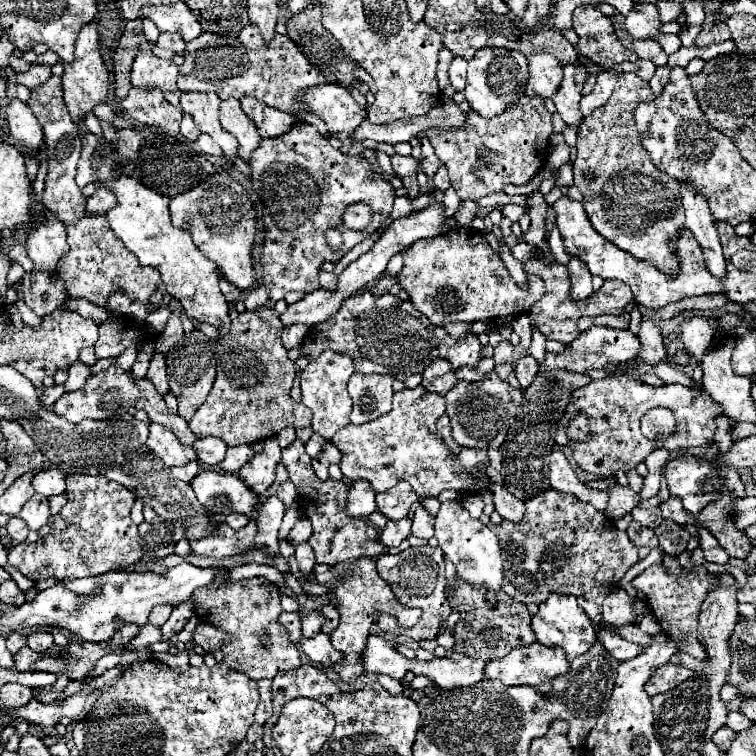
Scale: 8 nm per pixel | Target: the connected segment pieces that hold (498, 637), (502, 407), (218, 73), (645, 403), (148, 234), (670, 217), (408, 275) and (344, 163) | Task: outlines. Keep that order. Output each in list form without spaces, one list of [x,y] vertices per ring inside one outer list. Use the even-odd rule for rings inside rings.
[[[456,578],[454,584],[446,586],[446,596],[448,604],[452,610],[460,612],[460,620],[454,628],[454,660],[460,658],[482,658],[482,660],[492,660],[506,656],[510,650],[528,646],[536,642],[534,632],[530,628],[530,612],[526,604],[512,600],[504,590],[500,592],[484,592],[484,588],[476,588],[476,584],[468,584],[460,578]]]
[[[496,370],[488,372],[478,382],[458,380],[454,388],[446,394],[446,416],[450,418],[452,438],[462,448],[500,448],[506,440],[506,430],[510,428],[510,422],[514,420],[522,400],[522,390],[504,382],[496,374]]]
[[[204,32],[184,50],[184,64],[178,74],[180,92],[216,92],[222,100],[252,96],[262,100],[266,106],[278,108],[282,112],[308,110],[300,100],[300,92],[328,84],[320,70],[300,52],[300,48],[288,38],[276,34],[274,40],[258,50],[242,46],[236,38],[226,38],[220,34]]]
[[[610,376],[604,380],[592,380],[584,388],[572,394],[572,404],[568,406],[570,412],[582,412],[592,418],[592,441],[579,443],[574,452],[577,465],[592,472],[596,476],[614,478],[618,470],[632,470],[646,458],[646,438],[640,432],[640,418],[646,410],[654,406],[664,406],[676,412],[676,434],[674,434],[674,450],[678,448],[694,448],[694,446],[708,446],[716,432],[716,418],[724,416],[720,408],[716,408],[714,400],[704,390],[692,390],[682,384],[672,386],[650,386],[634,376]]]
[[[106,144],[104,152],[94,152],[92,168],[100,184],[110,188],[118,196],[118,206],[106,212],[110,220],[110,228],[116,232],[116,236],[126,244],[130,252],[136,254],[142,266],[150,266],[160,272],[162,280],[166,282],[168,294],[182,304],[182,310],[190,320],[208,322],[216,326],[218,336],[222,338],[230,328],[230,318],[228,318],[226,298],[218,288],[218,268],[194,246],[188,230],[180,230],[172,226],[168,212],[168,198],[146,188],[136,178],[128,178],[128,176],[112,178],[114,154],[110,144]]]
[[[632,72],[618,76],[610,100],[584,118],[578,130],[574,186],[584,194],[584,210],[598,234],[620,250],[630,252],[636,260],[650,262],[660,272],[676,276],[680,272],[680,260],[674,242],[684,228],[680,184],[650,162],[634,124],[636,106],[640,102],[652,102],[654,98],[646,80]]]
[[[460,226],[450,228],[446,236],[440,234],[412,244],[412,248],[404,252],[404,268],[398,274],[398,282],[410,294],[414,308],[424,312],[432,324],[444,326],[454,338],[470,332],[472,324],[460,322],[464,320],[462,314],[479,316],[484,324],[493,319],[512,322],[516,316],[526,314],[544,294],[544,282],[540,282],[538,276],[528,276],[528,288],[520,288],[484,234]]]
[[[302,122],[294,124],[286,136],[264,138],[260,142],[260,146],[256,148],[256,154],[252,154],[252,158],[250,158],[250,168],[252,168],[252,172],[250,172],[252,188],[260,196],[260,202],[264,208],[264,214],[262,214],[262,218],[264,218],[264,246],[262,246],[262,254],[260,254],[262,276],[260,276],[256,288],[252,288],[244,300],[246,308],[250,308],[250,310],[256,310],[260,306],[274,308],[274,304],[278,300],[282,300],[284,294],[290,290],[300,290],[300,292],[316,290],[320,266],[324,262],[338,262],[358,242],[366,240],[390,216],[392,204],[396,198],[394,186],[388,180],[370,176],[372,166],[364,156],[342,154],[340,150],[330,146],[330,142],[318,132],[316,126],[302,124]],[[358,202],[364,202],[370,206],[372,220],[364,230],[346,230],[342,224],[342,214],[346,212],[346,208],[350,204],[358,204]],[[328,228],[336,228],[342,232],[342,236],[344,236],[342,250],[332,252],[326,246],[326,230]]]

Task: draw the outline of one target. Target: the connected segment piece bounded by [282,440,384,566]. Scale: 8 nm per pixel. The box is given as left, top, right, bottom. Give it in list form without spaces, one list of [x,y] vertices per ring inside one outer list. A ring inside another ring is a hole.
[[[296,440],[292,446],[282,450],[282,464],[286,466],[290,480],[298,488],[298,500],[304,508],[306,518],[312,522],[314,532],[312,532],[312,538],[308,540],[308,544],[312,546],[318,564],[336,566],[342,562],[356,560],[360,556],[378,558],[384,552],[384,546],[378,540],[368,538],[368,534],[366,534],[368,524],[362,522],[360,518],[350,518],[346,514],[346,496],[348,496],[346,484],[334,482],[334,480],[326,480],[326,482],[318,480],[314,474],[312,462],[304,450],[304,444],[300,440]]]

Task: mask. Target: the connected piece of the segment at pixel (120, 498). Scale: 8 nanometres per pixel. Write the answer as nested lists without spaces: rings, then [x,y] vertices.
[[[70,474],[66,478],[66,498],[68,502],[54,518],[48,536],[34,544],[16,544],[8,552],[8,562],[16,566],[28,580],[76,580],[98,576],[122,566],[130,566],[144,556],[138,544],[138,526],[130,518],[130,508],[136,498],[128,488],[108,480],[102,474]]]

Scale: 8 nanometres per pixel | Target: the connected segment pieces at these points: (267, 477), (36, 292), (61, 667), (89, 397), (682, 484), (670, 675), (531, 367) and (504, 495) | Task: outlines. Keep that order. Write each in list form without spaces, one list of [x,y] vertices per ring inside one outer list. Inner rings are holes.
[[[268,438],[263,441],[263,450],[260,454],[256,454],[250,462],[246,462],[242,466],[242,470],[238,472],[238,476],[246,482],[246,486],[256,492],[256,494],[264,494],[274,478],[276,478],[276,468],[280,464],[280,446],[276,438]]]
[[[30,272],[30,274],[22,276],[20,284],[22,284],[20,290],[24,294],[24,302],[38,316],[44,316],[44,314],[52,312],[54,308],[62,306],[68,298],[64,282],[54,274]]]
[[[120,624],[120,628],[116,630],[112,642],[108,644],[100,644],[100,642],[84,642],[84,644],[74,644],[70,642],[68,646],[52,646],[48,648],[44,654],[38,654],[38,652],[32,652],[28,646],[22,648],[20,652],[14,654],[14,666],[16,670],[20,672],[26,672],[26,670],[42,670],[42,672],[52,672],[52,674],[68,674],[70,680],[80,680],[80,678],[86,678],[86,674],[94,668],[94,664],[104,656],[104,654],[112,654],[112,652],[118,652],[124,644],[128,644],[132,638],[138,636],[138,626],[134,624]]]
[[[110,366],[110,368],[106,368],[106,370],[102,370],[102,372],[94,374],[94,376],[90,376],[88,378],[88,386],[84,390],[64,392],[64,396],[60,396],[60,400],[56,400],[54,412],[60,414],[60,416],[64,416],[72,424],[78,424],[84,418],[106,420],[106,418],[112,418],[118,412],[126,412],[140,398],[140,392],[138,392],[136,384],[130,378],[132,378],[130,372],[124,372],[122,368]]]
[[[682,454],[674,460],[670,460],[664,468],[664,476],[668,480],[670,494],[678,496],[684,504],[684,510],[690,514],[698,514],[704,506],[718,500],[724,492],[734,492],[734,496],[738,496],[738,498],[746,496],[744,484],[740,480],[740,474],[736,468],[728,468],[726,464],[716,464],[714,460],[712,462],[700,462],[692,454]]]
[[[664,664],[662,668],[658,668],[652,674],[652,680],[648,680],[646,692],[648,692],[648,696],[668,692],[668,690],[676,688],[680,682],[688,680],[690,676],[692,676],[692,672],[688,668],[684,668],[682,664]]]
[[[524,356],[518,360],[514,372],[516,372],[516,378],[520,382],[520,388],[528,388],[538,372],[538,362],[532,356]]]
[[[492,484],[490,492],[492,492],[494,508],[502,518],[506,518],[510,522],[520,522],[524,518],[526,504],[522,500],[518,500],[514,494],[510,494],[502,484]]]

